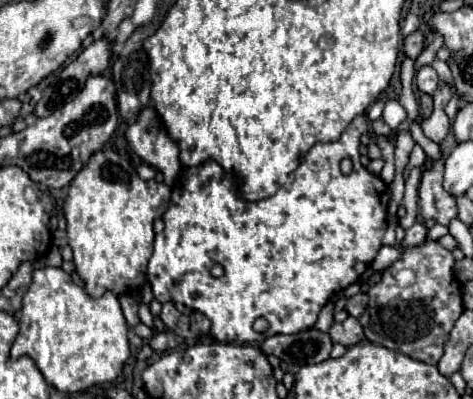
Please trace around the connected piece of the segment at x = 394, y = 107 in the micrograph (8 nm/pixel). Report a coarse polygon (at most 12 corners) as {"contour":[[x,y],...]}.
{"contour":[[387,101],[381,119],[393,131],[407,113],[399,101]]}

